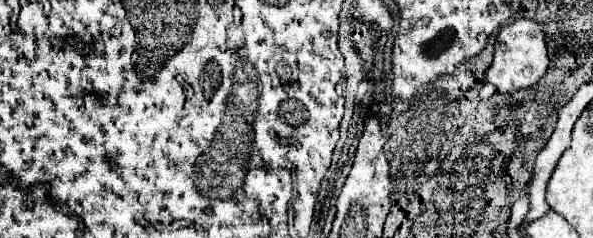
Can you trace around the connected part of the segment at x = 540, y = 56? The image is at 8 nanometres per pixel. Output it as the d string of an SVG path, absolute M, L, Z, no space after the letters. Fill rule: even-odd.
M519 18L513 24L507 24L499 30L499 36L495 42L495 58L489 70L485 72L485 78L501 94L509 94L509 92L533 86L541 78L541 72L547 70L547 66L549 66L549 56L547 56L547 42L545 42L543 30L535 20Z

